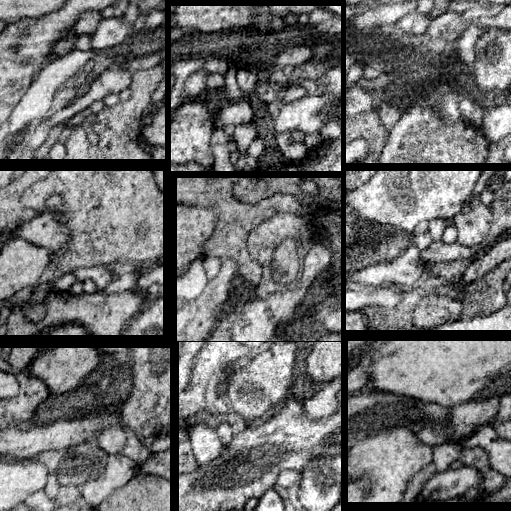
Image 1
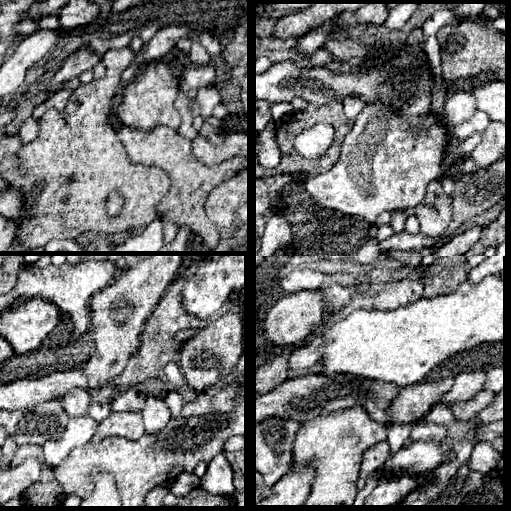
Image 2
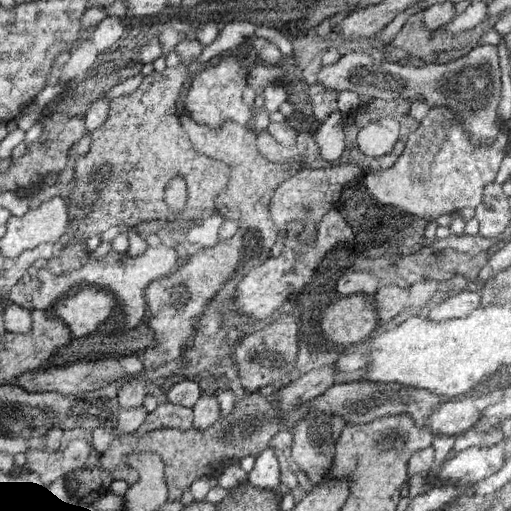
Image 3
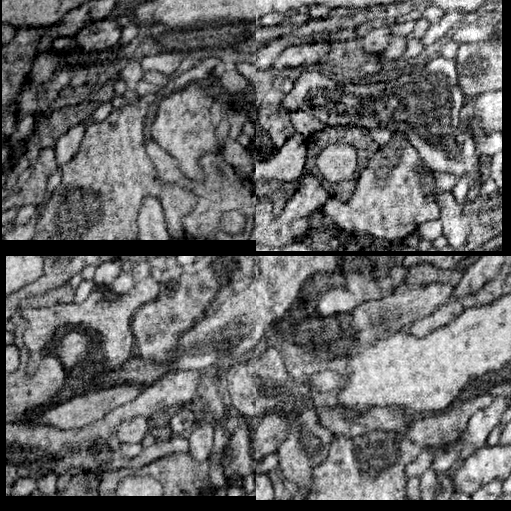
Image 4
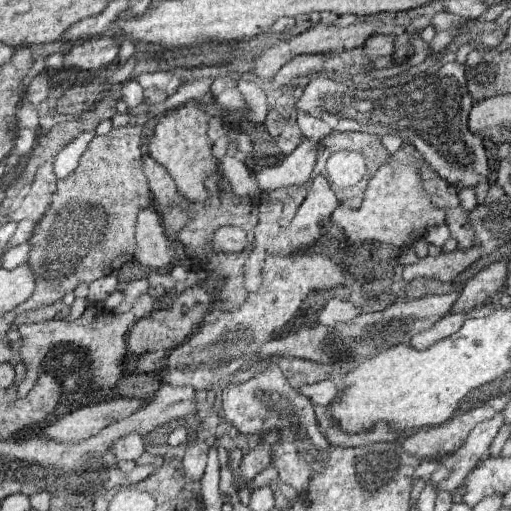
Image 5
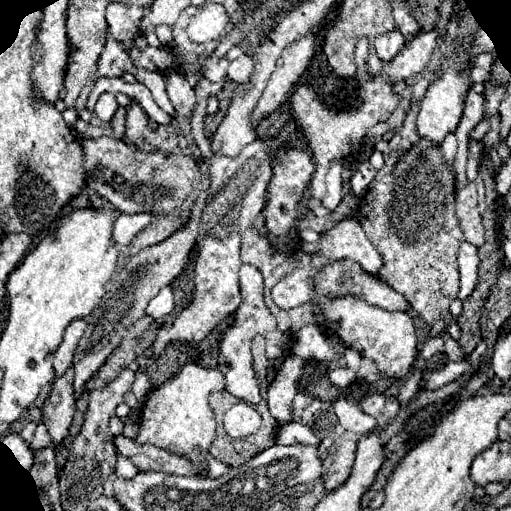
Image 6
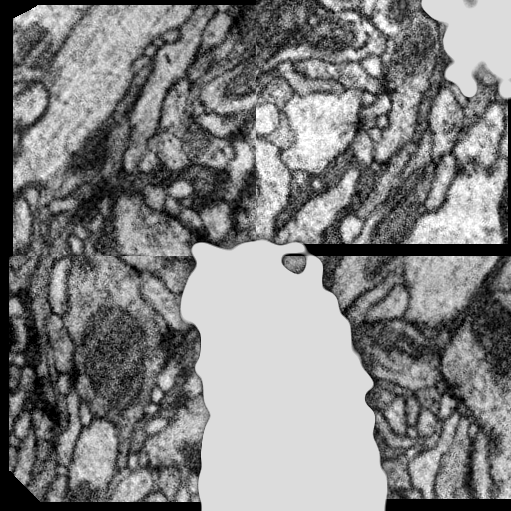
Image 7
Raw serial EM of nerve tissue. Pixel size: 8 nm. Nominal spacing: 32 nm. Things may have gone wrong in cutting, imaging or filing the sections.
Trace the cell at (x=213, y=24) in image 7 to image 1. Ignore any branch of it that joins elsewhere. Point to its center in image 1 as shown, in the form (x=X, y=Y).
(x=415, y=23)

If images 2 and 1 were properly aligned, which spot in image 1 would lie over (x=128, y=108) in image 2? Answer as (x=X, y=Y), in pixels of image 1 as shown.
(x=157, y=129)

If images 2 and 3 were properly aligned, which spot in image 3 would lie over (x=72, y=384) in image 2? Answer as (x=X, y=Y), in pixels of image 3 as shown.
(x=126, y=371)

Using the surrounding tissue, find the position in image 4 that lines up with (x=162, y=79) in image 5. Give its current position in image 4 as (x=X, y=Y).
(x=164, y=63)

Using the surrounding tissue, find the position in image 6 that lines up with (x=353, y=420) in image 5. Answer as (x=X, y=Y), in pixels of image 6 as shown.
(x=82, y=226)

